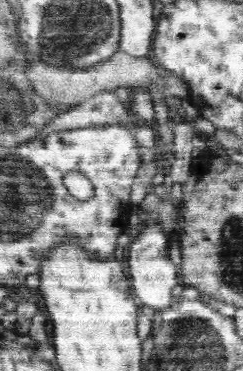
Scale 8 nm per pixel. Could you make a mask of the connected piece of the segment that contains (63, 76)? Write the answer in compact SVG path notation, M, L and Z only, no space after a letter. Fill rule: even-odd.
M118 50L110 59L88 68L56 68L44 62L27 62L24 66L25 78L30 81L31 88L36 91L58 113L66 113L82 104L84 100L92 98L100 92L115 91L117 88L129 86L144 86L148 88L153 98L155 112L154 138L155 149L159 155L172 154L174 146L174 131L171 124L171 109L166 105L165 96L178 98L188 97L190 88L186 81L176 76L172 71L164 68L151 57L132 57L122 50Z

